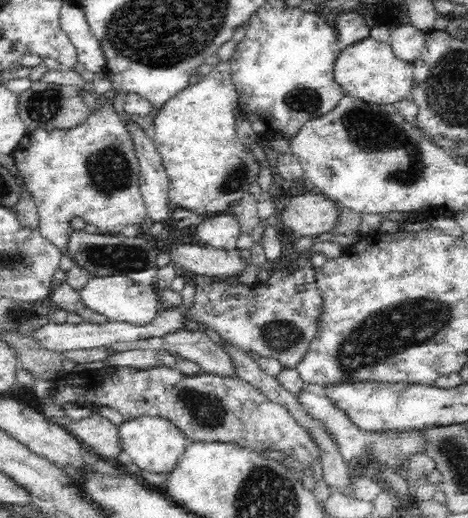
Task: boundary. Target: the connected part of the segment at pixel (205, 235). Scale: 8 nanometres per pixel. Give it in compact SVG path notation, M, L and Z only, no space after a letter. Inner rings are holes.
M228 212L205 216L196 228L197 237L202 245L217 249L233 249L241 235L239 222Z

